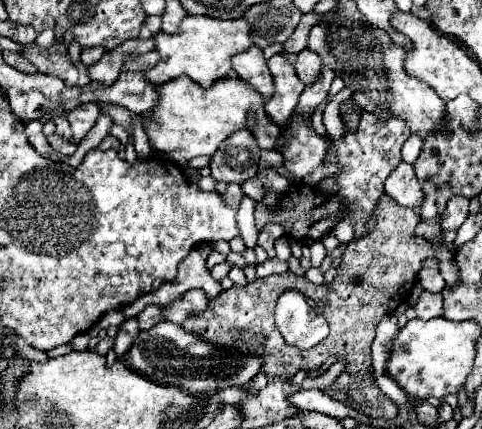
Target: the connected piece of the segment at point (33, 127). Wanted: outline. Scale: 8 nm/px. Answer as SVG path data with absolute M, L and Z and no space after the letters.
M36 121L34 123L26 123L26 137L28 137L28 143L42 155L42 157L48 157L52 161L62 161L64 157L60 153L56 153L48 143L46 143L46 137L42 133L42 121Z

